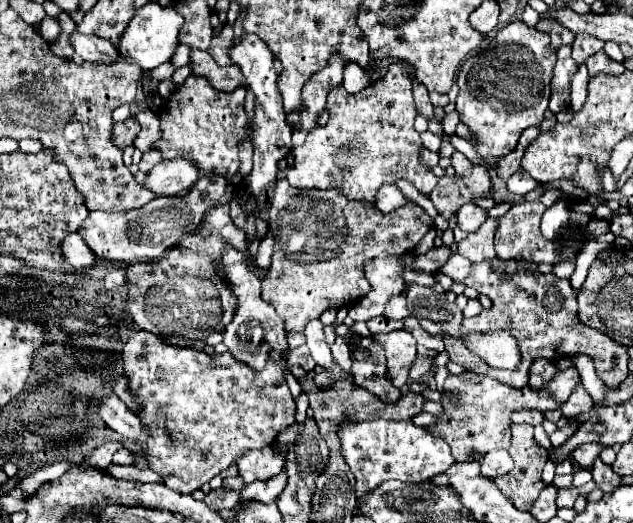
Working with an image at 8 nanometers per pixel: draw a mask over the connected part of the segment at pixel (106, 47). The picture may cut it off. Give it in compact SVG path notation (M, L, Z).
M73 32L71 42L73 42L75 52L77 52L83 60L89 60L89 62L95 62L95 64L99 64L99 62L103 62L103 64L113 64L113 62L117 62L117 58L119 58L117 46L113 46L111 42L105 42L103 38L85 36L85 34Z

